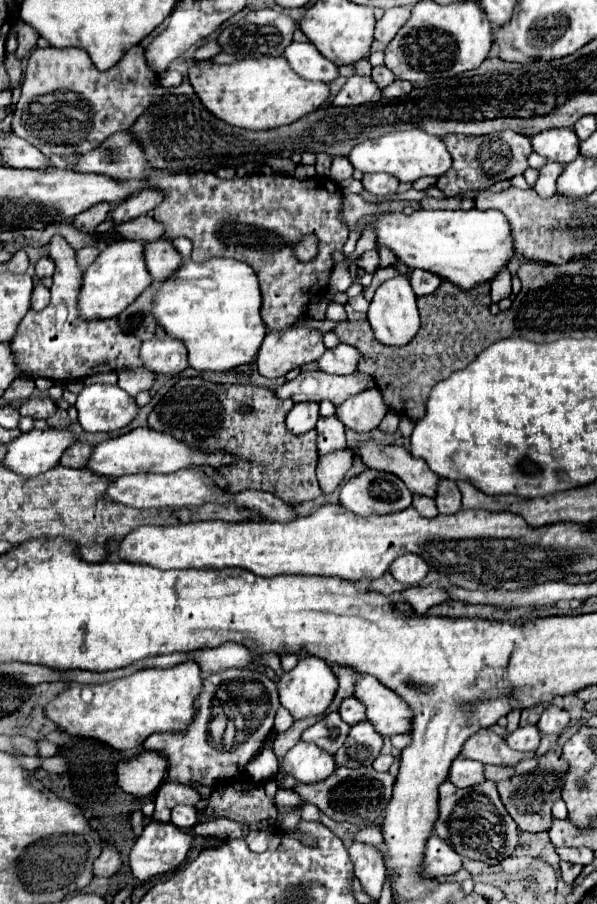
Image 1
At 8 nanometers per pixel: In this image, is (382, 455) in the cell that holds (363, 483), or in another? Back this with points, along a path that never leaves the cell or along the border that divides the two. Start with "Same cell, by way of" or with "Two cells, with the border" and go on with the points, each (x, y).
Two cells, with the border (369, 469), (395, 474), (413, 494)

